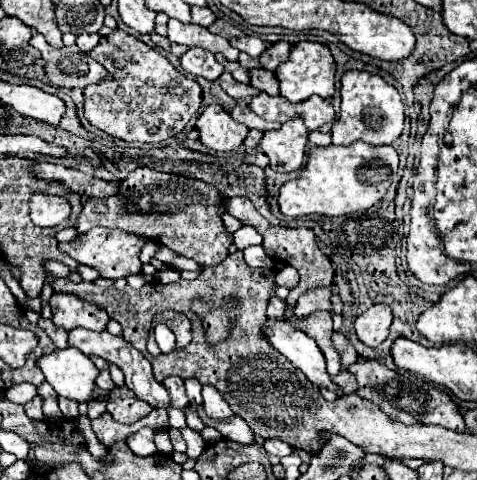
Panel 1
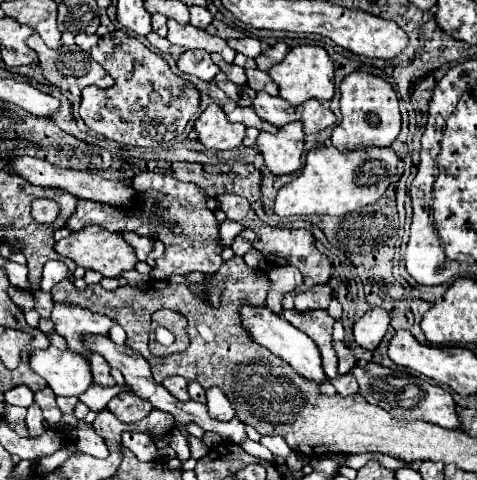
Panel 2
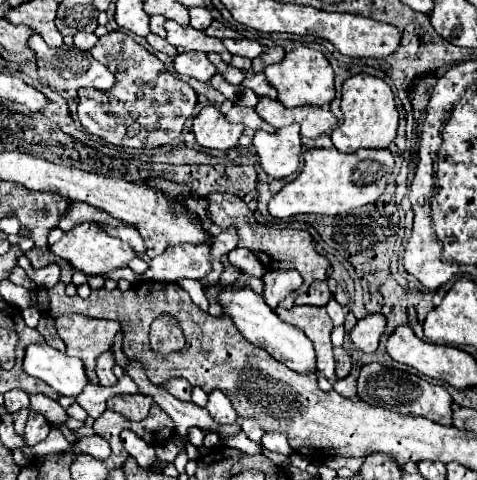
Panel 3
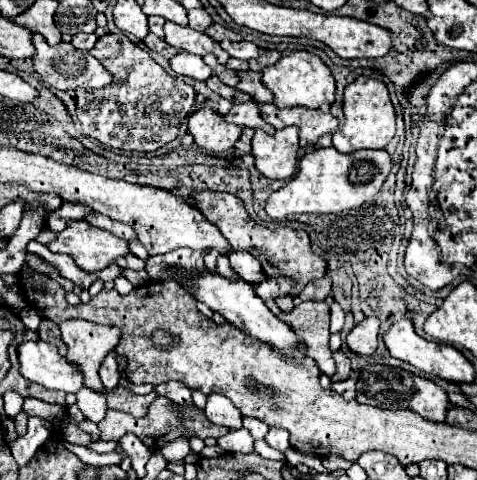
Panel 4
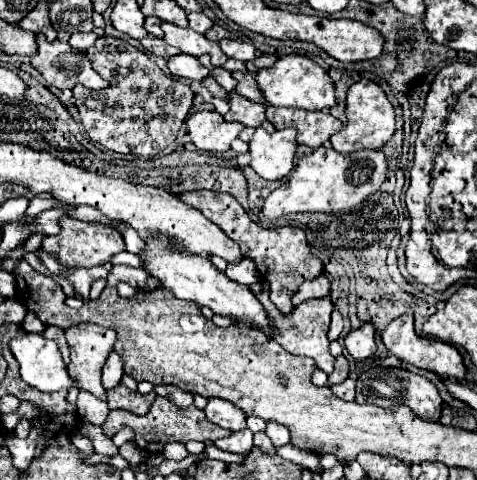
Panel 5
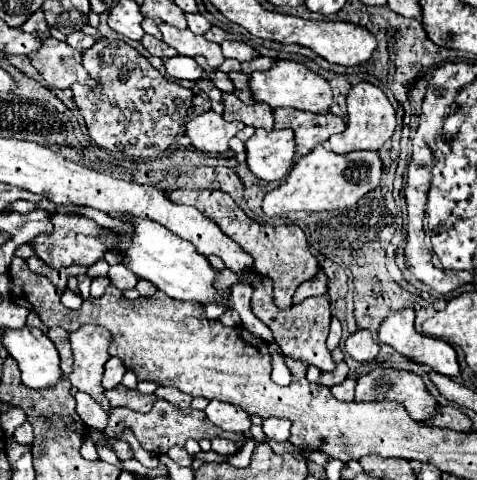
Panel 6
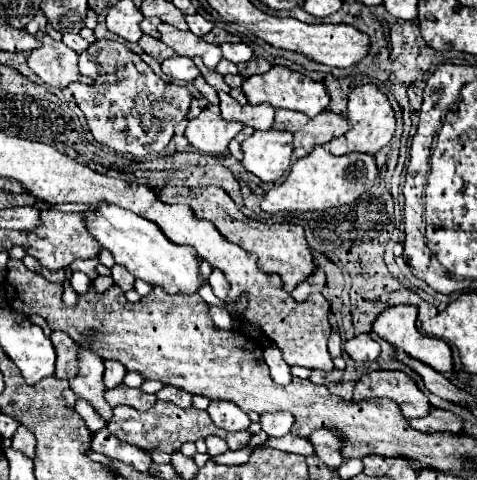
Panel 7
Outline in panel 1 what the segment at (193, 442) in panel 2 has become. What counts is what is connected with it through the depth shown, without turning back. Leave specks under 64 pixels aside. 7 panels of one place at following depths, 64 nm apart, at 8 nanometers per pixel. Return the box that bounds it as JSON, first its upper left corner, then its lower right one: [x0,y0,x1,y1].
[179,427,205,460]

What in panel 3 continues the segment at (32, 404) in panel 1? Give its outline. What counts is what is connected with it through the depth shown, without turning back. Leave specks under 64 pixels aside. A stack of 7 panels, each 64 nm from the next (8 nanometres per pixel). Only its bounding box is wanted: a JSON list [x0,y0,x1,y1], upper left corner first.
[24,410,52,446]

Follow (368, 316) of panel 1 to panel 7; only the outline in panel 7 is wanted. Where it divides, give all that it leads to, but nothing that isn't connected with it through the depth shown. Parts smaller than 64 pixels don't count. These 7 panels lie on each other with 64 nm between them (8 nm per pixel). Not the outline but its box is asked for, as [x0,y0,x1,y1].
[344,334,380,362]

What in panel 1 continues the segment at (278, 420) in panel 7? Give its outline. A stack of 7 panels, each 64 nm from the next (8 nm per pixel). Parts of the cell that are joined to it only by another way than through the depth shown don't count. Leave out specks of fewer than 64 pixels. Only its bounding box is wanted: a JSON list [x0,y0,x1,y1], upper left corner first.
[264,440,290,458]

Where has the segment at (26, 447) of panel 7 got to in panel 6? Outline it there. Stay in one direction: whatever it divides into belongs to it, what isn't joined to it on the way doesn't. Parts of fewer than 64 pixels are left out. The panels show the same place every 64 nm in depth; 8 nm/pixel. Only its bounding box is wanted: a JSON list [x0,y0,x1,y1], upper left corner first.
[14,422,32,444]

